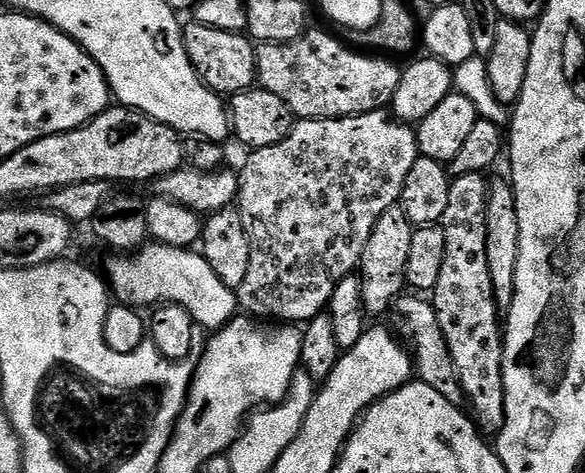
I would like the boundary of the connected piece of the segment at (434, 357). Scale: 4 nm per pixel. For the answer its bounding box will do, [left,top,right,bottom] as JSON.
[388,293,464,404]

